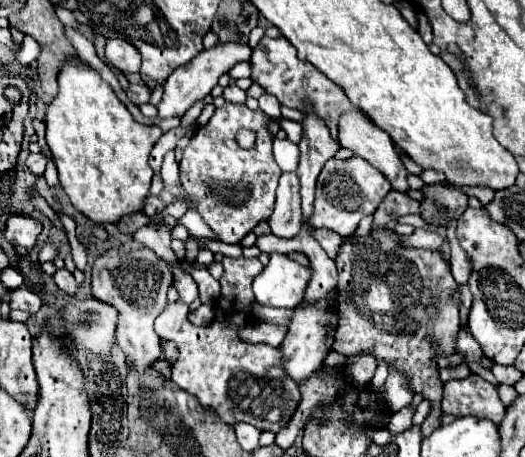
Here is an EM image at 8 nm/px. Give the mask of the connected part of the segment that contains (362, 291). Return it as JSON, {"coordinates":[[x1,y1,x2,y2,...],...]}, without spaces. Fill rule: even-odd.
{"coordinates":[[388,229,380,233,368,233,366,237,352,241,344,241,340,247,340,253,336,257,338,265,338,331,332,349,338,353,350,357,350,355,360,355,360,353,370,353,378,361,386,359,388,365,394,365,396,369,408,373,410,385,414,393,422,393,426,399,432,401,432,411,422,423,422,433,424,437,432,433,434,429,440,427,438,417,442,415,440,411,440,399,442,399,442,381,438,377,438,371,430,367,432,363,432,353,430,353,430,341,438,341,440,349,444,355,454,353,456,345,456,335,460,331,458,323,458,305,452,299,454,289,458,283,454,281,450,267,442,261,440,251,416,251,416,249,402,249,398,247,386,247,386,241,398,241,396,235,392,235]]}

